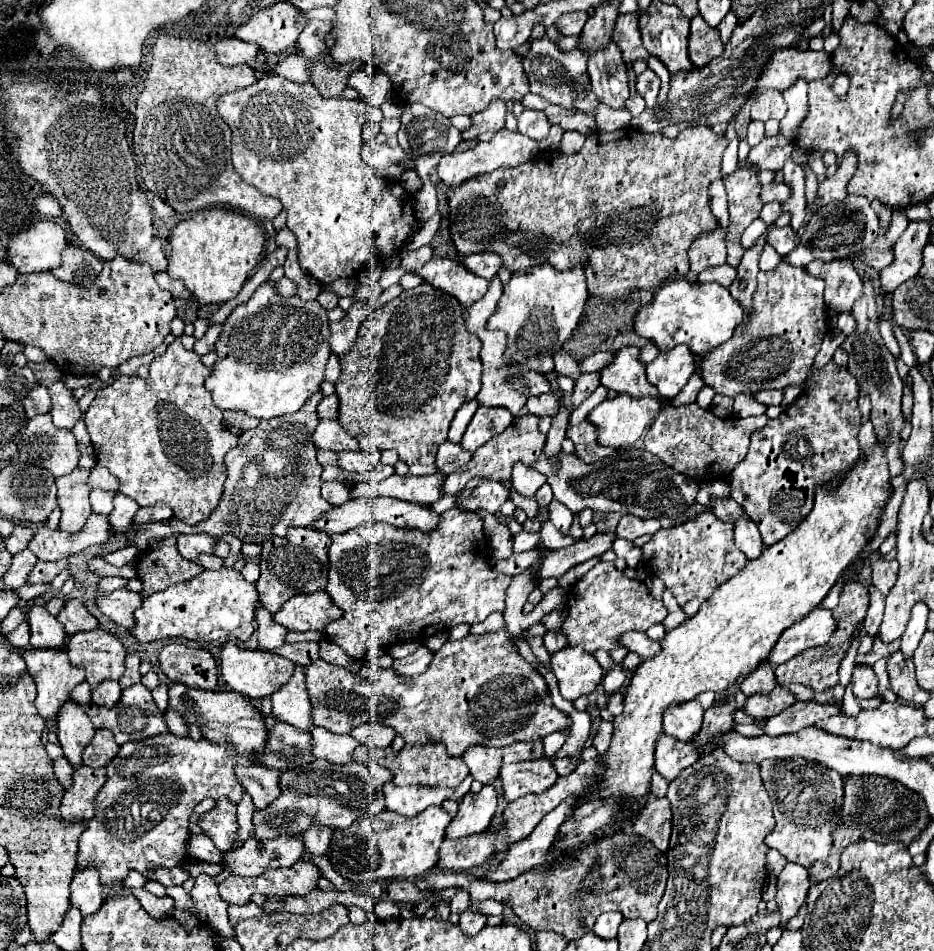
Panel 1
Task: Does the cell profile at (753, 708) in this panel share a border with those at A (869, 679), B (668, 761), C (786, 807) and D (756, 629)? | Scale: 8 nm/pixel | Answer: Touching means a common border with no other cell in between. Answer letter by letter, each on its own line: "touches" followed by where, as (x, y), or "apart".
A: apart
B: apart
C: apart
D: apart

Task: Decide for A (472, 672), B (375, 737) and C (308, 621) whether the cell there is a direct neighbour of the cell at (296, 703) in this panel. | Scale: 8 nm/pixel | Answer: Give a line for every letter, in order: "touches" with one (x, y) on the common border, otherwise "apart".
A: touches (308, 697)
B: apart
C: apart

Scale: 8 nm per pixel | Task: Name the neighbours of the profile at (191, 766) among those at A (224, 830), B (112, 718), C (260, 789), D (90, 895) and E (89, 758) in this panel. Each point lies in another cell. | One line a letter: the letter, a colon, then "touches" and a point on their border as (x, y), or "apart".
A: touches (228, 798)
B: touches (143, 739)
C: touches (236, 775)
D: touches (96, 872)
E: touches (113, 756)

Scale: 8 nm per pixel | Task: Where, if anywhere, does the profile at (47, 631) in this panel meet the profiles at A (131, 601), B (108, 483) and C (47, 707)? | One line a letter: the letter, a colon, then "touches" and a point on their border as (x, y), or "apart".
A: apart
B: apart
C: touches (49, 647)

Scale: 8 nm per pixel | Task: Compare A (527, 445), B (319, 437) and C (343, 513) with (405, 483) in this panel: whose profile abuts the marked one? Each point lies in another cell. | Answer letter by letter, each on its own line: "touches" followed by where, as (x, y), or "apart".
A: touches (441, 484)
B: apart
C: touches (410, 501)

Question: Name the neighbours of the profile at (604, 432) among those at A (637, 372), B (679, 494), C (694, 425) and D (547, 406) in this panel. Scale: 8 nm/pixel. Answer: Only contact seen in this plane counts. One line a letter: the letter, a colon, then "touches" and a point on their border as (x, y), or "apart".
A: touches (637, 396)
B: touches (623, 447)
C: touches (655, 418)
D: apart

